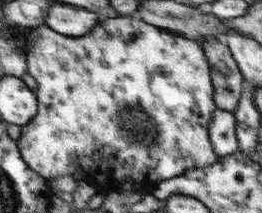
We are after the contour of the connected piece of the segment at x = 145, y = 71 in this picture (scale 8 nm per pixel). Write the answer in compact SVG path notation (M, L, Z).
M122 16L122 18L102 20L100 26L96 26L96 30L92 30L92 34L84 38L60 34L60 31L52 30L52 27L48 25L36 27L31 30L31 44L28 45L26 53L29 73L38 81L36 93L39 98L39 114L28 125L21 128L21 135L17 142L28 166L44 178L71 176L76 179L80 173L84 173L86 175L84 180L90 185L98 185L107 190L120 188L128 180L133 180L144 189L179 177L187 170L206 168L222 160L218 157L211 141L210 124L218 106L215 103L215 85L211 77L211 64L200 42L172 34L164 28L146 24L142 20L134 20L132 16Z

